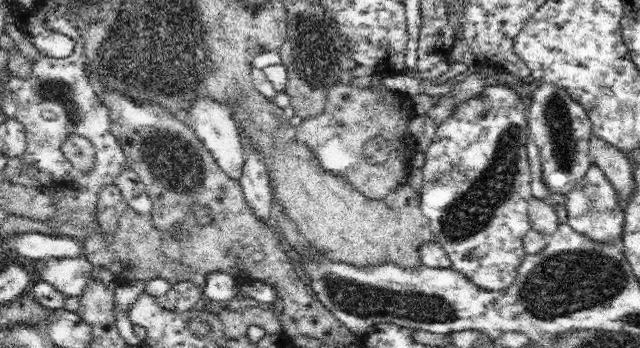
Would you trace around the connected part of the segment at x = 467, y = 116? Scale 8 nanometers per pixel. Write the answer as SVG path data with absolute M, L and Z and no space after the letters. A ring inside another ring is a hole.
M503 83L485 87L480 95L472 97L469 101L457 106L454 114L437 127L436 136L434 137L434 140L430 141L430 145L428 145L428 150L424 154L425 161L420 168L424 176L424 183L422 184L422 189L420 189L419 193L420 209L428 218L436 242L442 245L446 254L448 254L448 258L450 258L450 262L452 262L452 269L460 271L462 274L466 274L466 277L470 278L476 286L490 291L506 289L517 276L520 264L522 263L523 257L526 255L525 249L523 248L523 238L531 229L527 212L528 204L533 198L533 195L531 194L532 173L530 172L527 146L527 141L530 137L527 113L527 100L519 97L513 87L509 87Z

